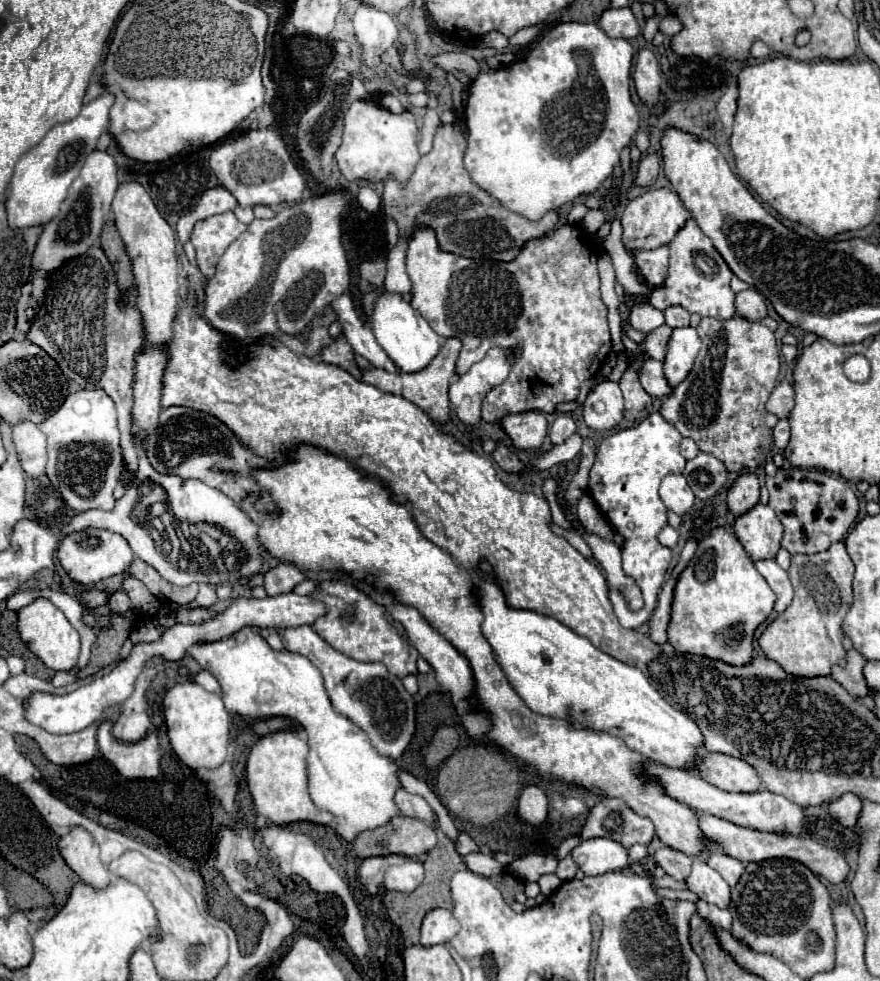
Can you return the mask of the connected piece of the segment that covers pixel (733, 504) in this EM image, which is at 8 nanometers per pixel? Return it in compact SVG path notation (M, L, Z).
M742 473L732 483L732 487L728 489L726 503L728 503L730 513L734 517L740 517L740 515L744 515L746 511L750 511L758 503L758 497L760 497L758 477L754 473Z

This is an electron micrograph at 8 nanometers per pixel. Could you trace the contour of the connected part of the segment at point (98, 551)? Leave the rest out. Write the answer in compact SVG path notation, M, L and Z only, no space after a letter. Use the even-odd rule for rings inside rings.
M82 529L78 533L68 533L58 547L58 561L66 575L82 585L98 583L112 575L122 575L128 571L134 555L128 541L112 531L106 529Z

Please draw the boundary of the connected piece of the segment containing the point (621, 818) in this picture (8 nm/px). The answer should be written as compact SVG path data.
M602 799L590 809L582 839L608 837L622 843L626 849L634 843L648 845L654 839L654 825L648 817L636 815L622 799Z

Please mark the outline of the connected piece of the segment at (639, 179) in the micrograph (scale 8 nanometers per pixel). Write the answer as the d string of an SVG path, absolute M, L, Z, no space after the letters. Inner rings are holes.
M642 157L640 163L638 163L634 185L636 187L652 187L656 183L658 169L660 169L660 159L658 157Z

